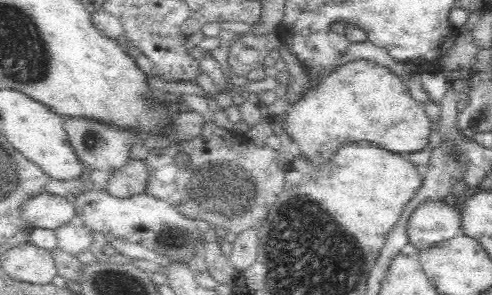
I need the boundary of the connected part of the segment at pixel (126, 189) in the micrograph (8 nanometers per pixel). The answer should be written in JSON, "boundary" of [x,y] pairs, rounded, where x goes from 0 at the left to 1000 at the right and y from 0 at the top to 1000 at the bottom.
{"boundary":[[[262,539],[244,580],[224,586],[215,647],[230,671],[258,675],[297,654],[303,580],[287,539]]]}

